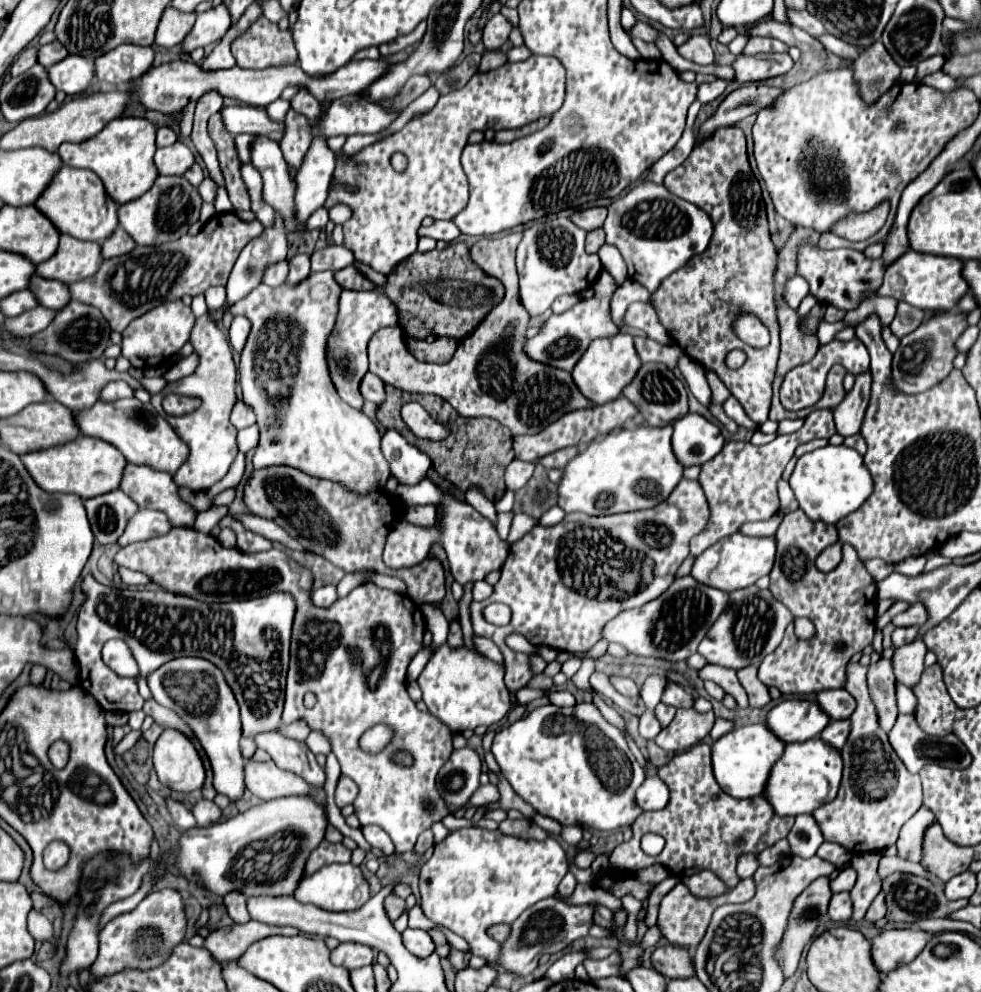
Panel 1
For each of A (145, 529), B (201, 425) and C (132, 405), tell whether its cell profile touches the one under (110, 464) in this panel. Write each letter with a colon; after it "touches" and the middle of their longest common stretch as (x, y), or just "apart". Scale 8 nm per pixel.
A: apart
B: apart
C: touches (108, 442)

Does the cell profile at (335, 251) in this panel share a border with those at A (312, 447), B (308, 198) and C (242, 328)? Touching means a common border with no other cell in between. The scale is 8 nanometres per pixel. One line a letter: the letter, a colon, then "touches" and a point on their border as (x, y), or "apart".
A: touches (322, 271)
B: apart
C: apart

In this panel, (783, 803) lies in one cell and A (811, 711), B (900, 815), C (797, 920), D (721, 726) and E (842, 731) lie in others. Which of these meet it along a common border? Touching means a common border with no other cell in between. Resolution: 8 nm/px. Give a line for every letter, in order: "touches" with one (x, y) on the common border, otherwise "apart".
A: touches (803, 740)
B: touches (839, 785)
C: apart
D: apart
E: touches (829, 743)

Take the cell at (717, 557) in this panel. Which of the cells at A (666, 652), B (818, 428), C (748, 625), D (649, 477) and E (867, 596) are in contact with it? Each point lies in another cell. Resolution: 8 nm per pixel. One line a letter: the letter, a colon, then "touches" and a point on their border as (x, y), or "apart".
A: touches (707, 584)
B: touches (716, 542)
C: touches (742, 588)
D: apart
E: touches (775, 555)

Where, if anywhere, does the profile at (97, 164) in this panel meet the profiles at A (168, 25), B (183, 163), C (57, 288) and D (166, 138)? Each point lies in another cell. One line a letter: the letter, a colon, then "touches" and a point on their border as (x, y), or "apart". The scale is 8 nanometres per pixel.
A: apart
B: touches (154, 162)
C: apart
D: touches (155, 138)

